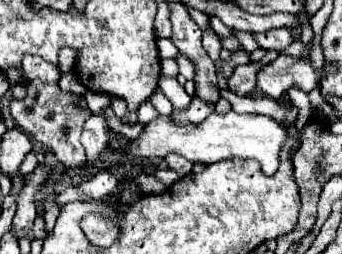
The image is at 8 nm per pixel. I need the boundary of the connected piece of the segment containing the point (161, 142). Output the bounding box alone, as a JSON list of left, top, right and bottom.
[120,112,290,176]

